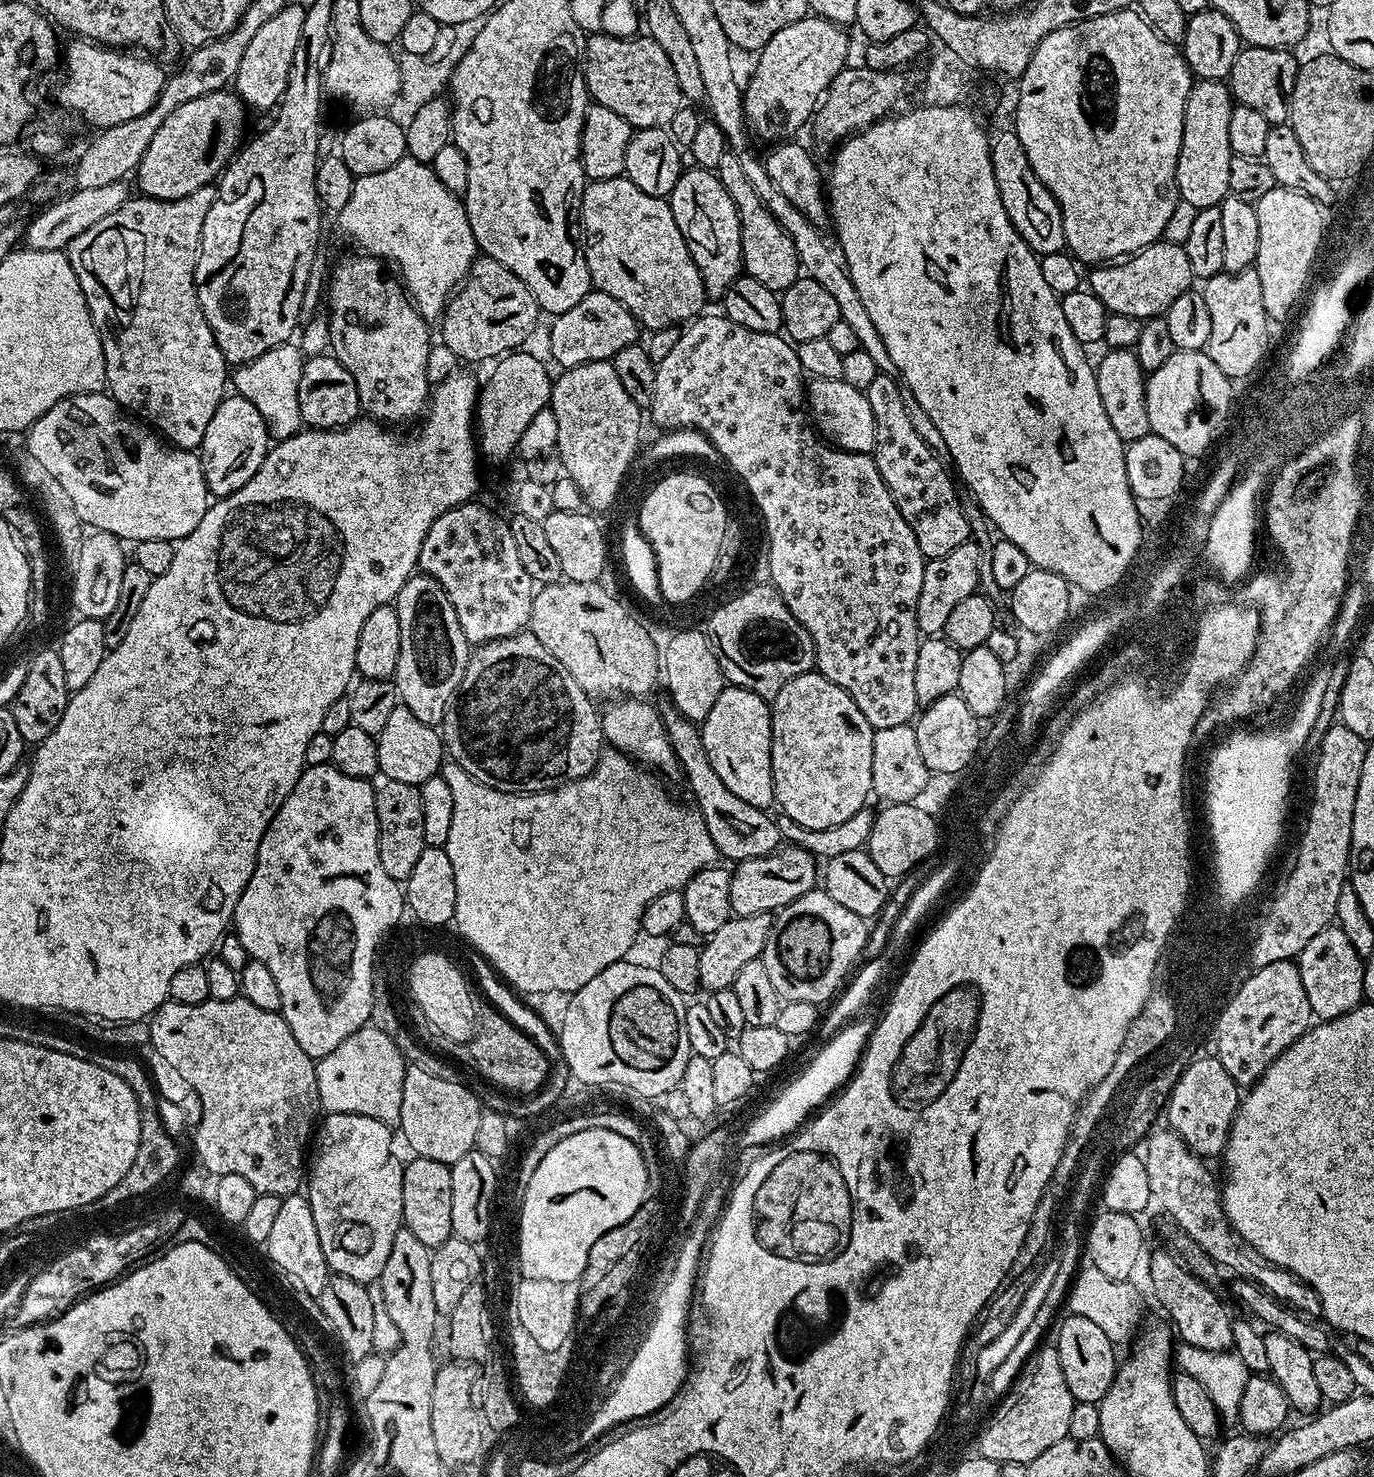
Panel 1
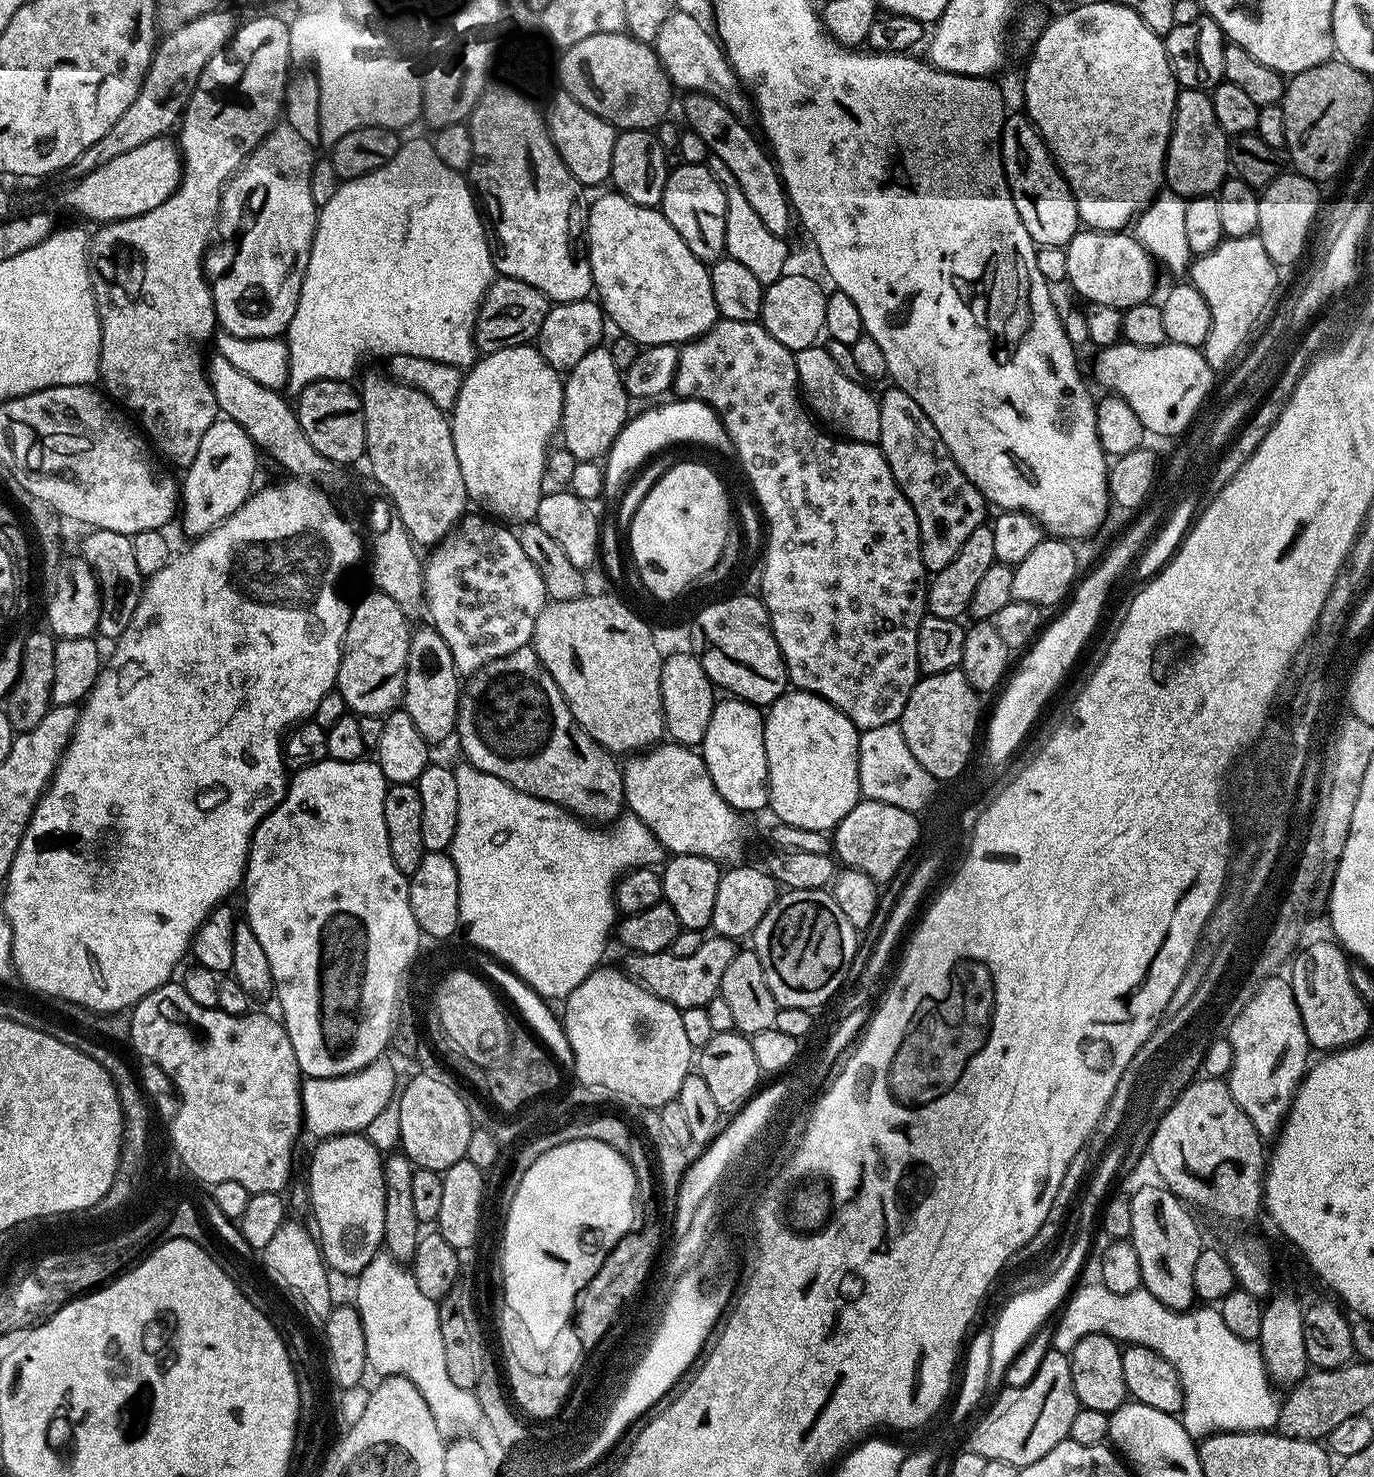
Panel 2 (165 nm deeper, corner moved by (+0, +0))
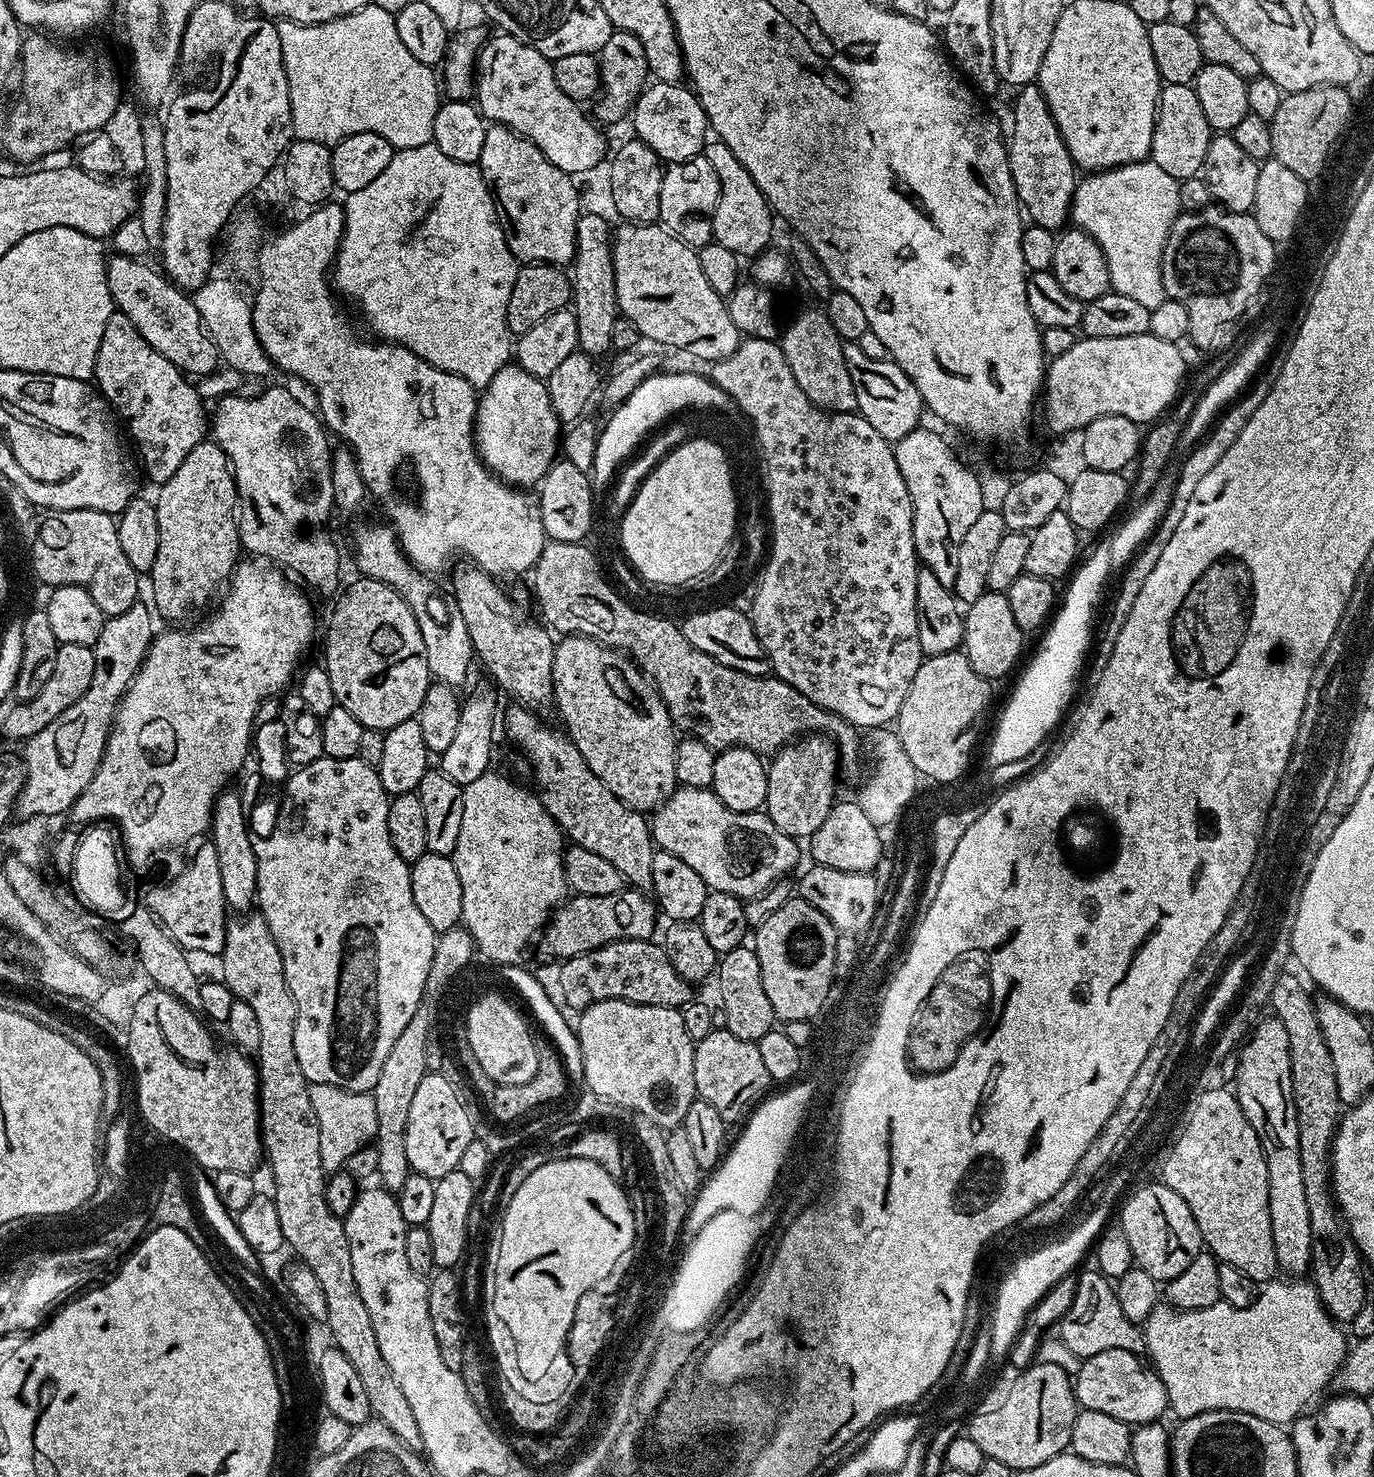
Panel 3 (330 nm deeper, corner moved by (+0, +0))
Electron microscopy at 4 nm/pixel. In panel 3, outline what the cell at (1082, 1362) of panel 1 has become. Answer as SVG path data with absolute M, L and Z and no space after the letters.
M1102 1350L1102 1354L1087 1357L1081 1363L1084 1365L1074 1372L1077 1405L1081 1409L1089 1408L1110 1414L1110 1418L1118 1418L1129 1426L1159 1421L1160 1415L1169 1411L1166 1386L1160 1373L1140 1359L1137 1353L1126 1350Z

